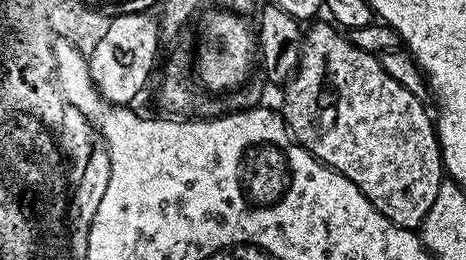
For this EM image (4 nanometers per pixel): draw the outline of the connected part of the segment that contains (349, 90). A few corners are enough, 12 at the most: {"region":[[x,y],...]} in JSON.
{"region":[[337,25],[279,104],[316,161],[416,230],[443,180],[426,102]]}

